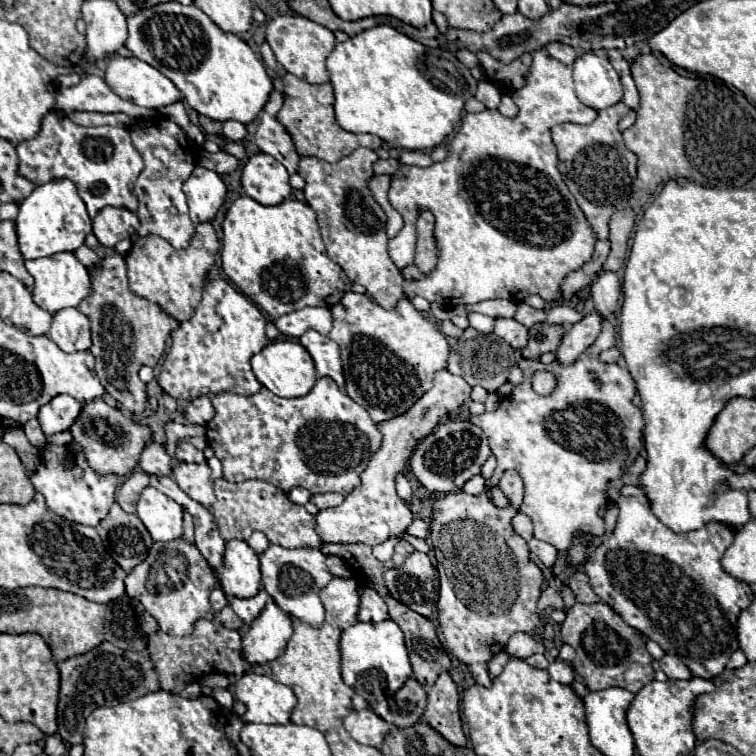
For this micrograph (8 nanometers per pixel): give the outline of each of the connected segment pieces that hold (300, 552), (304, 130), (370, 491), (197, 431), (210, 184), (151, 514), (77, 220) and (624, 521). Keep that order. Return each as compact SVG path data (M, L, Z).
M269 543L267 551L259 553L263 587L271 595L271 599L289 615L313 625L321 627L325 619L325 609L319 599L319 591L333 579L331 571L325 565L325 555L319 549L299 547L299 549L285 549L279 545Z
M291 73L283 75L283 83L285 83L285 101L283 101L283 107L277 115L277 119L279 119L279 123L285 125L285 129L293 137L299 155L319 157L323 161L335 163L341 157L351 155L357 147L379 149L383 145L383 141L375 135L357 135L357 133L349 133L339 127L339 123L335 121L335 115L333 115L333 87L331 87L331 83L311 85Z
M447 369L439 371L435 375L433 387L403 415L397 415L395 419L387 419L383 423L377 423L377 429L381 431L381 447L371 457L367 469L361 475L361 485L345 497L345 501L339 507L323 509L317 513L317 525L315 533L323 543L365 543L369 547L379 545L391 537L403 537L413 545L415 550L427 554L430 550L424 539L413 539L405 535L407 525L413 521L411 509L405 505L405 501L399 499L395 491L395 477L397 473L403 473L407 467L407 461L415 449L415 445L425 439L441 417L445 417L449 411L455 411L469 399L471 387L465 383L463 377L451 375Z
M167 421L167 423L165 423L165 435L167 435L165 449L167 449L167 453L171 455L171 459L173 459L173 465L177 465L179 461L175 459L175 445L177 445L181 439L195 437L195 435L205 435L205 427L191 425L191 423L187 423L187 425L179 425L179 423Z
M195 167L191 177L183 183L183 193L187 197L189 217L197 225L215 217L225 199L225 183L217 173Z
M145 487L137 503L137 517L153 541L175 541L183 535L183 509L155 487Z
M57 179L35 187L33 193L19 203L15 229L21 255L25 259L39 259L81 247L85 237L91 233L91 219L77 193L77 187L69 179Z
M625 485L621 489L617 507L619 519L615 531L589 555L583 565L591 589L633 629L659 643L665 653L679 655L695 677L717 677L725 669L731 653L739 649L735 631L737 617L741 609L753 603L751 587L745 581L727 575L721 567L721 557L735 537L733 527L727 527L725 523L709 523L699 531L675 533L655 517L645 491L635 485Z

